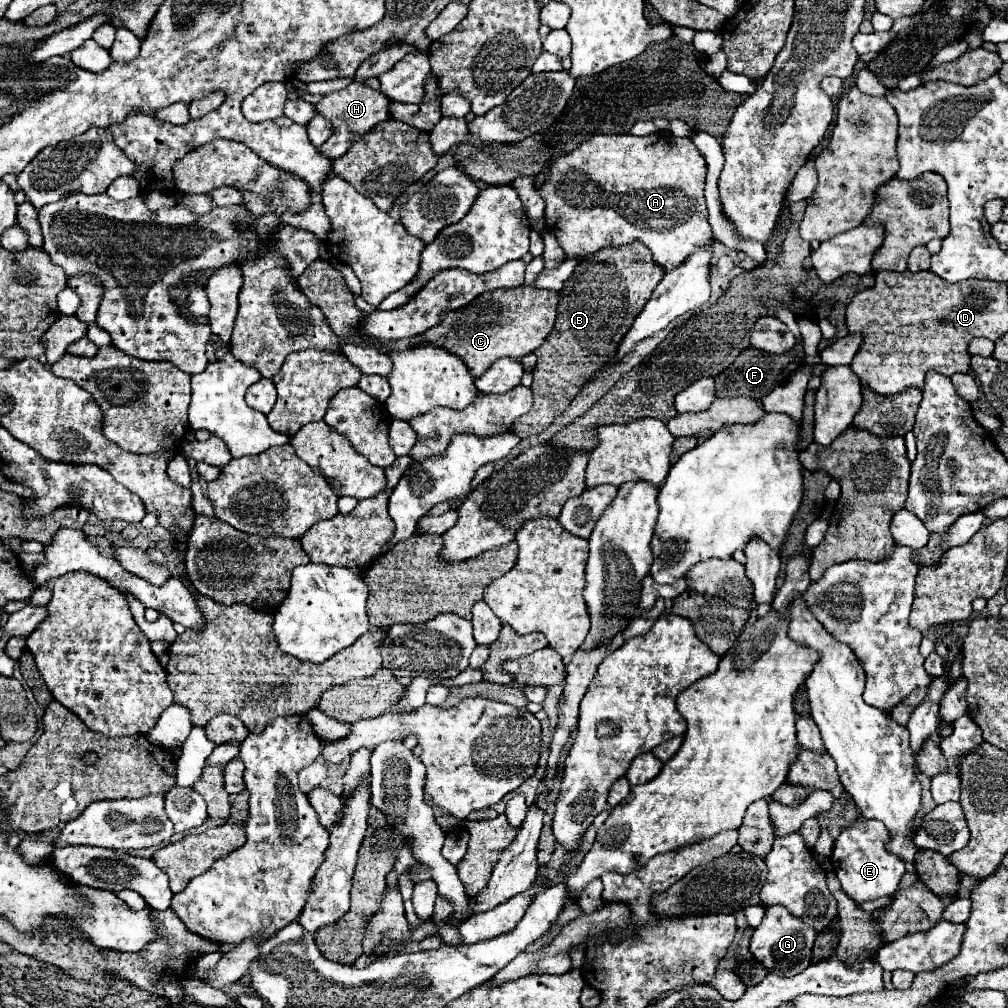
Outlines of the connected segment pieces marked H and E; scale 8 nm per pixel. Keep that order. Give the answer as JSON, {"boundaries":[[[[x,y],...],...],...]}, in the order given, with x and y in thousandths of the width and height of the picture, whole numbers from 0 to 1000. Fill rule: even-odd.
{"boundaries":[[[[349,81],[345,87],[329,91],[325,95],[321,95],[315,103],[313,103],[313,111],[319,115],[325,115],[325,119],[329,121],[329,135],[323,139],[323,143],[319,145],[321,155],[325,157],[337,157],[343,153],[343,149],[349,145],[353,135],[361,135],[365,133],[373,123],[389,117],[387,113],[387,97],[381,95],[379,91],[369,89],[363,83],[355,83]]],[[[855,812],[851,815],[847,815],[845,819],[837,821],[827,835],[829,843],[823,849],[825,859],[829,863],[833,877],[835,877],[835,883],[851,897],[869,893],[873,889],[887,887],[893,877],[893,871],[899,865],[897,853],[893,853],[891,849],[883,847],[877,841],[879,833],[881,833],[881,823],[875,815]]]]}

